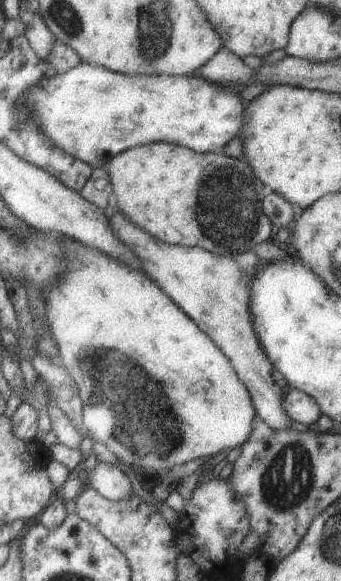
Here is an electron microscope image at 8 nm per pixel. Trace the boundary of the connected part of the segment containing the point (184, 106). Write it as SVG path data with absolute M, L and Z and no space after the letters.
M81 62L76 67L69 69L67 72L56 73L50 79L46 78L45 80L40 80L36 86L28 88L21 95L21 115L25 116L26 120L32 120L33 125L37 126L37 128L47 137L47 139L50 140L56 147L59 147L64 153L89 163L93 168L106 168L112 157L117 156L119 153L122 153L127 149L149 143L168 142L183 145L188 149L200 151L200 153L206 153L206 151L216 151L216 149L218 149L218 151L222 151L224 145L226 145L230 139L241 135L243 113L246 109L246 105L244 105L244 103L242 103L240 100L240 92L227 90L222 86L206 81L204 78L193 76L192 74L184 74L183 76L131 76L112 71L111 69L99 65L85 64L84 62Z

